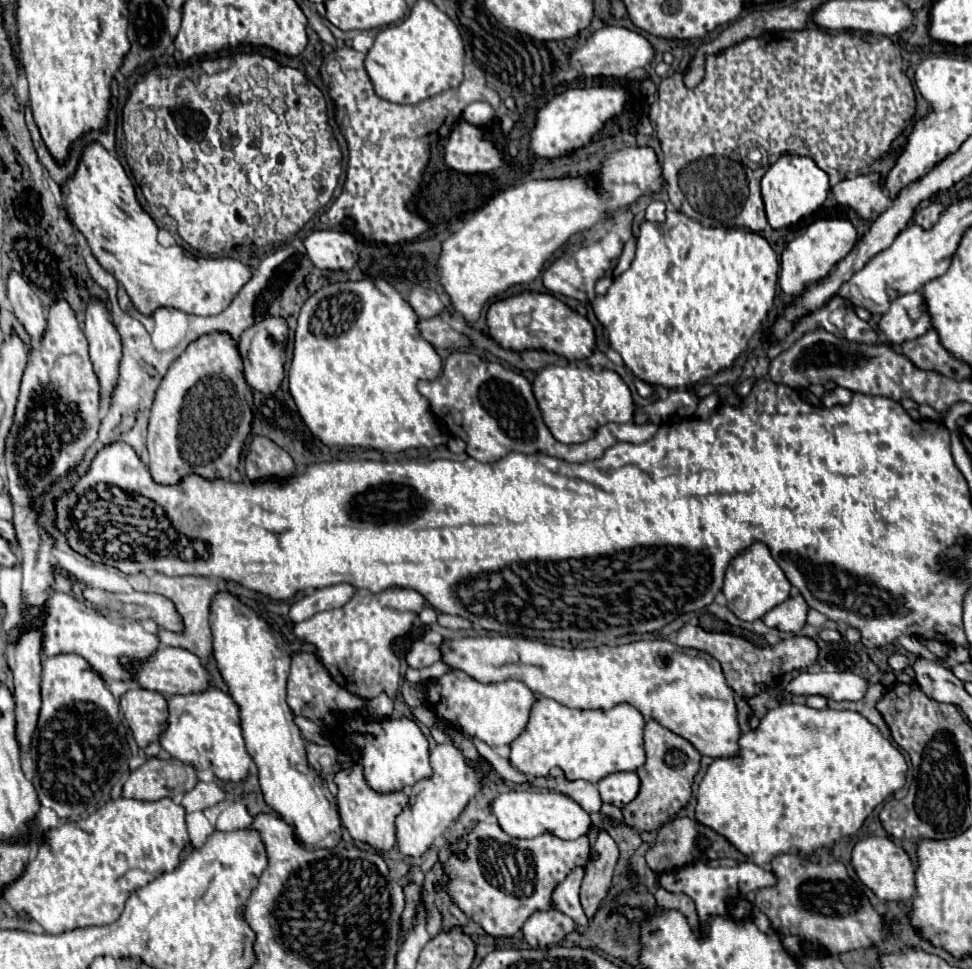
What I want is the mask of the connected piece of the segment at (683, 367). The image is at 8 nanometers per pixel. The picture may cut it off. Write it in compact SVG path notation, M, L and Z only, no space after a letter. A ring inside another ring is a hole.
M666 210L666 220L662 224L654 224L654 222L642 222L640 224L640 232L636 238L636 254L634 254L630 268L612 282L606 296L596 296L596 300L592 302L592 308L594 308L596 318L608 330L610 346L622 356L624 364L632 370L632 374L636 378L640 378L648 384L664 386L668 390L686 388L686 386L696 384L702 378L714 376L722 368L728 368L746 350L748 340L754 336L754 332L760 328L762 320L766 318L768 310L772 308L774 292L776 292L776 280L778 280L778 268L780 268L780 264L778 264L776 252L770 248L770 244L760 234L754 234L754 232L744 228L706 228L700 222L688 218L686 214L682 214L678 210Z

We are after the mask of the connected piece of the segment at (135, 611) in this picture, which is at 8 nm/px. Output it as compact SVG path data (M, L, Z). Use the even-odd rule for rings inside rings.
M84 588L82 596L92 606L108 608L110 612L118 612L130 620L154 620L164 630L184 632L184 622L174 602L170 602L162 594L154 594L154 592L112 594L96 588Z

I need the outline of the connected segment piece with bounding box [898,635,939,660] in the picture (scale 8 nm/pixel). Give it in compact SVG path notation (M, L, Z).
M903 635L899 637L898 644L905 650L912 652L916 655L922 655L930 660L938 660L939 658L934 656L925 645L920 643L916 638L912 636Z

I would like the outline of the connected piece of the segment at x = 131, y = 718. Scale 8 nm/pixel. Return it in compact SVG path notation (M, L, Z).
M132 688L120 698L120 708L140 748L156 742L168 726L168 704L160 692Z

